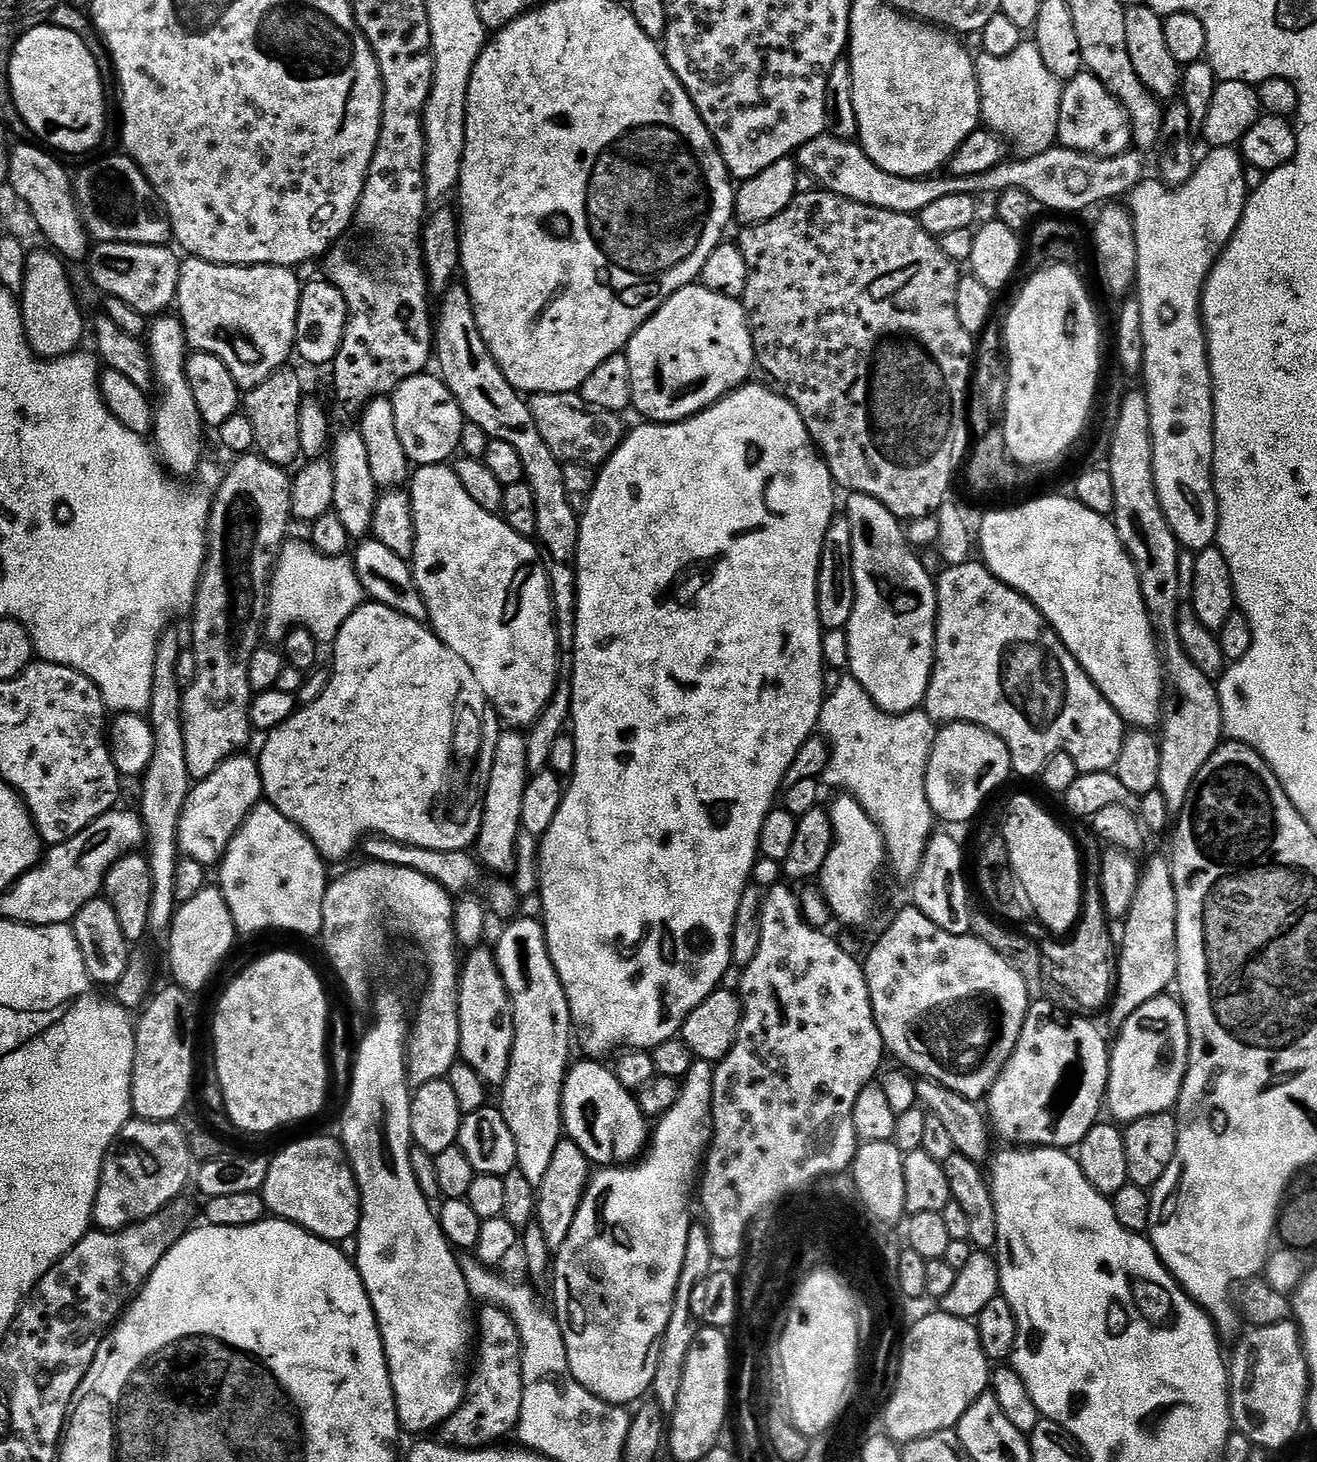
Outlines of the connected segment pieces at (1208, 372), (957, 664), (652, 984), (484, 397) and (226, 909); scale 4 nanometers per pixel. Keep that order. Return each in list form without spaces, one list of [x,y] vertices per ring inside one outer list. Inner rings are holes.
[[[1235,147],[1212,148],[1209,156],[1202,159],[1195,165],[1193,174],[1184,184],[1169,186],[1159,179],[1149,180],[1144,178],[1126,196],[1126,208],[1132,216],[1132,226],[1134,228],[1134,238],[1138,246],[1136,255],[1136,282],[1134,285],[1135,299],[1141,304],[1141,336],[1144,339],[1144,360],[1142,391],[1148,400],[1148,413],[1150,414],[1150,426],[1152,427],[1152,469],[1156,479],[1156,493],[1160,499],[1162,510],[1168,519],[1168,525],[1172,527],[1172,533],[1176,535],[1176,543],[1181,549],[1192,548],[1193,553],[1210,548],[1215,545],[1216,531],[1220,525],[1218,518],[1218,506],[1216,505],[1216,491],[1212,485],[1212,455],[1214,454],[1214,402],[1212,401],[1212,367],[1208,365],[1208,337],[1204,330],[1202,319],[1202,301],[1204,299],[1204,286],[1208,283],[1208,276],[1212,273],[1212,268],[1216,261],[1220,259],[1220,254],[1224,247],[1232,240],[1236,228],[1240,225],[1240,219],[1244,213],[1244,205],[1248,203],[1250,195],[1250,184],[1244,181],[1244,171],[1246,165],[1241,153]]]
[[[967,562],[952,567],[945,567],[945,572],[936,580],[936,659],[933,660],[932,676],[929,678],[928,689],[925,692],[922,711],[937,725],[946,724],[977,724],[979,728],[985,728],[993,732],[1010,750],[1013,773],[1020,776],[1039,777],[1043,773],[1045,764],[1052,756],[1060,752],[1070,754],[1074,758],[1077,773],[1081,772],[1107,772],[1115,769],[1118,762],[1118,754],[1122,754],[1126,725],[1124,719],[1110,706],[1110,702],[1099,692],[1096,684],[1087,674],[1084,667],[1070,654],[1070,650],[1060,640],[1060,635],[1048,625],[1044,615],[1038,611],[1032,603],[1020,592],[1006,586],[983,563]],[[1006,636],[1018,638],[1012,640],[1010,648],[1010,660],[1006,662]]]
[[[748,382],[748,383],[745,383],[745,384],[744,384],[744,385],[743,385],[743,386],[741,386],[741,387],[739,387],[739,388],[737,388],[737,389],[736,389],[736,391],[735,391],[735,392],[729,392],[729,393],[728,393],[728,395],[727,395],[727,396],[725,396],[725,397],[724,397],[724,399],[722,399],[722,400],[720,400],[720,401],[719,401],[719,402],[718,402],[718,403],[716,403],[716,404],[712,404],[712,405],[710,405],[710,407],[709,407],[709,408],[708,408],[708,409],[706,409],[706,411],[705,411],[705,412],[700,412],[700,413],[698,413],[698,415],[696,415],[696,416],[691,416],[691,417],[690,417],[690,419],[688,419],[688,420],[680,420],[680,421],[678,421],[678,422],[677,422],[677,424],[658,424],[658,423],[655,423],[655,422],[640,422],[640,425],[638,425],[638,426],[637,426],[637,428],[636,428],[636,429],[634,429],[634,430],[633,430],[633,432],[632,432],[632,429],[631,429],[631,431],[629,431],[629,432],[628,432],[628,433],[627,433],[627,435],[625,435],[625,437],[624,437],[624,441],[623,441],[623,442],[622,442],[622,443],[621,443],[621,444],[620,444],[620,445],[619,445],[619,446],[618,446],[618,450],[617,450],[617,451],[616,451],[616,453],[614,453],[614,455],[613,455],[613,456],[612,456],[612,457],[611,457],[611,458],[609,458],[609,460],[607,460],[607,461],[606,461],[606,462],[605,462],[605,463],[604,463],[604,465],[603,465],[603,466],[602,466],[602,467],[601,467],[601,468],[600,468],[600,469],[599,469],[599,472],[598,472],[598,475],[597,475],[597,477],[596,477],[596,485],[595,485],[595,486],[594,486],[594,490],[593,490],[593,491],[592,491],[592,494],[591,494],[591,496],[589,496],[589,497],[588,497],[588,507],[587,507],[587,508],[585,508],[585,509],[584,509],[584,511],[583,511],[583,513],[582,513],[582,515],[581,515],[581,516],[580,516],[580,537],[579,537],[579,538],[578,538],[578,550],[577,550],[577,551],[576,551],[576,570],[577,570],[577,573],[576,573],[576,597],[577,597],[577,598],[578,598],[578,606],[577,606],[577,607],[576,607],[576,637],[575,637],[575,638],[574,638],[574,646],[573,646],[573,647],[572,647],[572,651],[571,651],[571,653],[570,653],[570,656],[571,656],[571,659],[572,659],[572,658],[574,658],[574,659],[576,659],[576,660],[584,660],[584,664],[585,664],[585,666],[586,666],[586,667],[588,667],[588,668],[596,668],[596,667],[598,667],[598,666],[599,666],[599,664],[600,664],[600,672],[601,672],[601,674],[602,674],[602,675],[604,675],[604,676],[608,676],[608,680],[607,680],[607,678],[606,678],[606,677],[604,677],[604,676],[591,676],[591,674],[590,674],[590,673],[588,673],[588,672],[587,672],[587,670],[586,670],[586,669],[584,669],[584,668],[576,668],[576,669],[574,669],[574,670],[573,670],[573,672],[572,672],[572,675],[570,675],[570,681],[571,681],[571,683],[572,683],[572,709],[571,709],[571,717],[570,717],[570,735],[571,735],[571,736],[573,736],[573,737],[574,737],[574,739],[575,739],[575,740],[576,740],[576,745],[577,745],[577,746],[578,746],[578,758],[577,758],[577,759],[576,759],[576,770],[575,770],[575,773],[574,773],[574,775],[573,775],[573,776],[572,776],[572,777],[571,777],[571,780],[570,780],[570,783],[569,783],[569,784],[568,784],[568,785],[567,785],[567,788],[566,788],[566,791],[565,791],[565,794],[564,794],[564,801],[563,801],[563,802],[562,802],[562,806],[561,806],[561,807],[560,807],[560,809],[559,809],[559,810],[558,810],[558,814],[554,814],[554,822],[550,822],[550,830],[549,830],[549,831],[548,831],[548,832],[547,832],[547,834],[545,834],[545,835],[544,835],[544,836],[543,836],[543,838],[542,838],[542,839],[541,839],[541,840],[540,840],[540,841],[539,841],[539,844],[540,844],[540,860],[539,860],[539,856],[538,856],[538,897],[539,897],[539,896],[540,896],[540,904],[541,904],[541,906],[542,906],[542,907],[544,907],[544,916],[543,916],[543,915],[542,915],[542,923],[543,923],[543,925],[544,925],[544,941],[545,941],[545,942],[546,942],[546,943],[547,943],[547,944],[548,944],[548,953],[549,953],[549,954],[550,954],[550,958],[551,958],[551,959],[552,959],[552,961],[553,961],[553,962],[554,962],[554,970],[558,970],[558,978],[559,978],[559,979],[560,979],[560,981],[561,981],[561,982],[562,982],[562,986],[563,986],[563,987],[564,987],[564,989],[565,989],[565,990],[566,990],[566,998],[567,998],[567,999],[568,999],[568,1005],[569,1005],[569,1006],[570,1006],[570,1014],[571,1014],[571,1015],[572,1015],[572,1022],[573,1022],[573,1025],[574,1025],[574,1028],[575,1028],[575,1031],[576,1031],[576,1032],[577,1032],[577,1033],[578,1033],[578,1044],[579,1044],[579,1047],[580,1047],[580,1044],[581,1044],[581,1046],[582,1046],[582,1047],[584,1047],[584,1048],[585,1048],[585,1050],[586,1050],[586,1051],[588,1051],[588,1052],[585,1052],[585,1053],[587,1053],[587,1055],[588,1055],[588,1056],[589,1056],[589,1057],[592,1057],[592,1058],[604,1058],[604,1057],[600,1057],[600,1056],[604,1056],[604,1055],[606,1055],[606,1054],[607,1054],[607,1052],[608,1052],[608,1048],[620,1048],[620,1049],[619,1049],[619,1050],[651,1050],[651,1049],[654,1049],[654,1048],[656,1048],[656,1047],[658,1047],[658,1046],[659,1046],[659,1044],[661,1044],[661,1043],[662,1043],[662,1042],[666,1042],[666,1041],[667,1041],[667,1040],[671,1040],[671,1039],[673,1039],[673,1037],[675,1037],[675,1036],[676,1036],[676,1035],[677,1035],[677,1033],[679,1033],[679,1032],[680,1032],[680,1031],[681,1031],[681,1029],[683,1029],[683,1027],[684,1027],[684,1023],[685,1023],[685,1022],[686,1022],[686,1018],[687,1018],[687,1017],[688,1017],[688,1015],[689,1015],[689,1014],[691,1014],[691,1013],[692,1013],[692,1011],[693,1011],[693,1010],[694,1010],[694,1009],[696,1009],[696,1008],[697,1008],[697,1007],[698,1007],[698,1006],[702,1006],[702,1002],[706,1002],[706,998],[710,998],[710,994],[711,994],[711,993],[712,993],[712,992],[714,992],[714,991],[716,991],[716,989],[717,989],[717,988],[719,988],[719,987],[720,987],[720,983],[721,983],[721,982],[722,982],[722,978],[723,978],[723,977],[724,977],[724,975],[725,975],[725,974],[726,974],[726,970],[727,970],[727,969],[728,969],[728,968],[729,968],[729,967],[730,967],[730,965],[731,965],[731,964],[732,964],[732,963],[733,963],[733,962],[732,962],[732,927],[733,927],[733,926],[734,926],[734,922],[735,922],[735,921],[736,921],[736,904],[737,904],[737,903],[738,903],[738,902],[742,902],[742,894],[743,894],[743,893],[744,893],[744,891],[746,891],[746,890],[747,890],[747,889],[748,889],[748,886],[749,886],[749,883],[750,883],[750,881],[751,881],[751,880],[752,880],[752,879],[753,879],[753,876],[754,876],[754,869],[755,869],[755,868],[756,868],[756,867],[757,867],[757,864],[758,864],[758,853],[759,853],[759,851],[760,851],[760,831],[761,831],[761,830],[762,830],[762,826],[763,826],[763,825],[764,825],[764,823],[765,823],[765,822],[766,822],[766,818],[767,818],[767,817],[768,817],[768,814],[769,814],[769,812],[771,812],[771,811],[773,811],[773,808],[774,808],[774,805],[775,805],[775,804],[772,804],[772,803],[774,803],[774,802],[775,802],[775,800],[776,800],[776,803],[777,803],[777,800],[778,800],[778,797],[779,797],[779,796],[780,796],[780,795],[781,795],[781,792],[782,792],[782,789],[783,789],[783,788],[784,788],[784,779],[785,779],[785,778],[786,778],[786,774],[787,774],[787,773],[788,773],[788,771],[789,771],[789,770],[790,770],[790,766],[791,766],[791,765],[792,765],[792,763],[793,763],[793,762],[794,762],[794,758],[798,758],[798,750],[802,750],[802,742],[806,742],[806,741],[807,741],[807,740],[809,740],[809,738],[810,738],[810,737],[812,737],[812,735],[814,735],[814,733],[815,733],[815,732],[816,732],[816,731],[817,731],[817,728],[818,728],[818,725],[819,725],[819,723],[820,723],[820,711],[821,711],[821,710],[822,710],[822,706],[823,706],[823,705],[824,705],[824,697],[825,697],[825,696],[824,696],[824,694],[823,694],[823,672],[824,672],[824,670],[825,670],[825,667],[826,667],[826,665],[825,665],[825,660],[824,660],[824,656],[823,656],[823,640],[824,640],[824,637],[823,637],[823,635],[822,635],[822,629],[821,629],[821,627],[820,627],[820,619],[819,619],[819,618],[818,618],[818,610],[817,610],[817,609],[816,609],[816,587],[817,587],[817,586],[818,586],[818,570],[819,570],[819,569],[820,569],[820,555],[821,555],[821,554],[822,554],[822,542],[823,542],[823,541],[824,541],[824,539],[825,539],[825,538],[826,538],[826,530],[827,530],[827,529],[828,529],[828,527],[829,527],[829,526],[830,526],[830,522],[831,522],[831,521],[832,521],[832,519],[834,519],[834,517],[835,517],[835,516],[836,516],[836,515],[837,515],[837,512],[838,512],[838,509],[836,509],[836,492],[837,492],[837,493],[838,493],[838,488],[837,488],[837,485],[836,485],[836,484],[835,484],[835,483],[834,483],[834,481],[833,481],[833,478],[832,478],[832,475],[831,475],[831,474],[830,474],[830,470],[829,470],[829,469],[828,469],[828,463],[827,463],[827,462],[825,462],[825,460],[824,460],[824,457],[823,457],[823,456],[821,456],[821,455],[819,455],[819,454],[818,454],[818,453],[817,453],[817,451],[816,451],[816,446],[815,446],[815,444],[813,444],[813,443],[812,443],[812,439],[811,439],[811,438],[810,438],[810,434],[809,434],[809,433],[808,433],[808,431],[807,431],[807,430],[806,430],[806,426],[805,426],[805,425],[804,425],[804,423],[803,423],[803,422],[802,422],[802,418],[801,418],[801,417],[800,417],[800,415],[799,415],[799,414],[798,414],[798,410],[797,410],[797,409],[796,409],[796,408],[794,408],[794,407],[792,407],[792,404],[791,404],[791,402],[790,402],[790,401],[788,401],[788,399],[787,399],[787,398],[785,398],[785,397],[784,397],[784,396],[783,396],[783,395],[780,395],[780,394],[777,394],[777,393],[776,393],[776,392],[775,392],[775,391],[773,391],[773,392],[774,392],[774,393],[772,393],[772,392],[771,392],[771,390],[770,390],[770,389],[768,389],[768,388],[763,388],[763,386],[762,386],[762,385],[760,385],[760,384],[752,384],[752,383],[753,383],[753,382]],[[687,704],[688,704],[688,716],[684,716],[684,712],[683,712],[683,710],[682,710],[682,709],[680,709],[680,708],[684,708],[684,707],[686,707],[686,706],[687,706]]]
[[[449,289],[445,291],[440,300],[440,312],[438,308],[438,313],[436,316],[436,327],[434,330],[434,354],[436,357],[436,363],[438,362],[440,369],[438,369],[441,379],[444,381],[444,384],[450,389],[451,393],[455,395],[456,401],[459,403],[460,408],[463,411],[463,414],[468,412],[526,412],[529,410],[527,401],[521,396],[521,393],[516,391],[513,385],[509,382],[505,375],[502,374],[501,368],[493,360],[493,356],[489,352],[489,348],[485,345],[485,340],[481,336],[481,332],[477,328],[477,318],[473,312],[473,302],[469,296],[469,292],[452,292]]]
[[[205,886],[201,892],[194,894],[190,902],[179,905],[175,910],[168,937],[168,960],[172,963],[172,976],[177,985],[189,994],[197,994],[208,984],[208,979],[216,972],[216,967],[228,956],[232,943],[238,939],[236,923],[232,921],[230,906],[224,895],[220,893],[219,887]]]

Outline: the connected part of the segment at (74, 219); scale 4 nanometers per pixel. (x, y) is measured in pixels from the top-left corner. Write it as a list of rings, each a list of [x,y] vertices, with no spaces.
[[[17,143],[11,149],[7,183],[11,184],[14,190],[18,190],[22,198],[26,198],[26,206],[34,210],[34,218],[38,218],[38,226],[42,226],[45,241],[65,261],[87,261],[90,256],[90,237],[84,226],[84,219],[80,217],[80,208],[76,205],[73,177],[70,172],[68,176],[67,170],[55,160],[55,155],[49,154],[35,143],[32,144]]]

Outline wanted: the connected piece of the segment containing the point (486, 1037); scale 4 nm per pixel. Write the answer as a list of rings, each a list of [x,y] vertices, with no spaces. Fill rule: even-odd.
[[[476,946],[468,957],[463,957],[460,974],[460,1055],[484,1083],[489,1086],[503,1085],[508,1073],[512,1043],[516,1037],[512,1021],[512,999],[504,985],[504,976],[491,947]]]

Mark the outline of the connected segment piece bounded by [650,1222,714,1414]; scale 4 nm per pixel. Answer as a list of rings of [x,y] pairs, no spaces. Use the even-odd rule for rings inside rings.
[[[707,1223],[691,1225],[686,1238],[686,1258],[682,1262],[682,1274],[676,1287],[676,1300],[672,1303],[672,1313],[664,1339],[660,1341],[660,1357],[654,1370],[654,1382],[650,1389],[654,1402],[666,1414],[676,1409],[678,1394],[682,1391],[682,1374],[686,1374],[686,1358],[690,1354],[690,1346],[696,1340],[697,1329],[692,1328],[692,1299],[697,1299],[698,1289],[709,1279],[713,1271],[714,1255],[711,1246],[711,1234]],[[696,1287],[697,1292],[696,1292]]]

